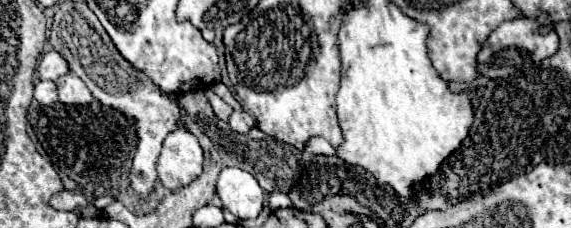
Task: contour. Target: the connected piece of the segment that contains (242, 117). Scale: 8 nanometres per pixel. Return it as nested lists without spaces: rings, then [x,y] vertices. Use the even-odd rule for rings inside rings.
[[[233,111],[227,125],[235,131],[235,133],[247,133],[255,127],[255,117],[249,115],[247,111]]]

